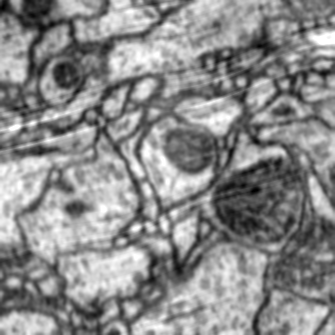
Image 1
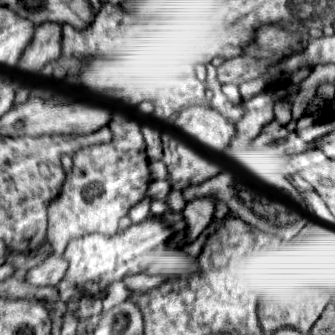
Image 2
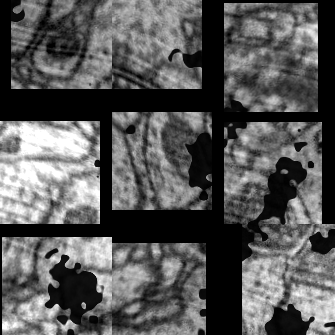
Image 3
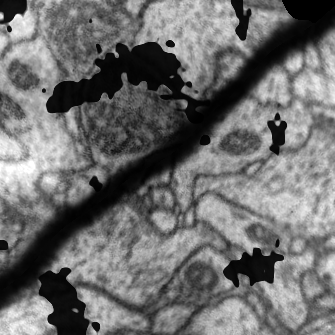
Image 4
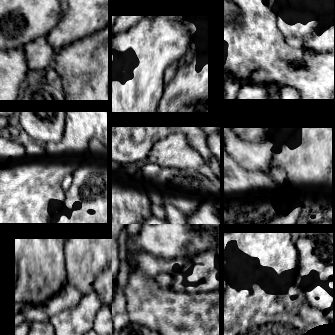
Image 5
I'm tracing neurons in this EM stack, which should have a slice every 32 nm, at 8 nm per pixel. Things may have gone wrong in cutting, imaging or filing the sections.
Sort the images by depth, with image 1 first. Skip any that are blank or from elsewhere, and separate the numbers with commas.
1, 2, 3, 4, 5

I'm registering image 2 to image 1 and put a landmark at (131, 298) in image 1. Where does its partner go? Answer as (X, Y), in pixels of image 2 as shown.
(142, 275)

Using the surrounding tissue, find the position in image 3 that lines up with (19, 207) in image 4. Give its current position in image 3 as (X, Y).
(310, 76)

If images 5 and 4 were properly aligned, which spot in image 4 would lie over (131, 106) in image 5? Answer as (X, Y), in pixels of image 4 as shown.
(90, 241)

